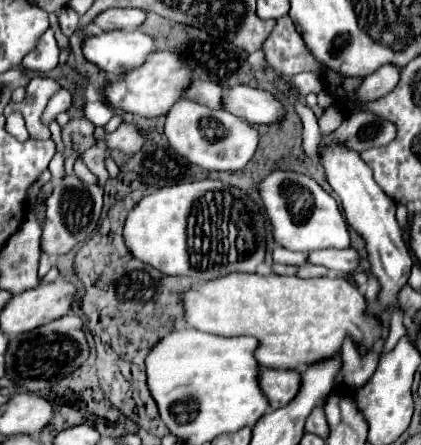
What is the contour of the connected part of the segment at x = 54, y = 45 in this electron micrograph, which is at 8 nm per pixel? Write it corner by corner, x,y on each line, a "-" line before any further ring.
48,28
40,36
36,48
26,54
26,58
22,60
22,66
30,72
48,72
58,64
58,54
60,54
60,50
58,50
58,42
54,38
54,30

